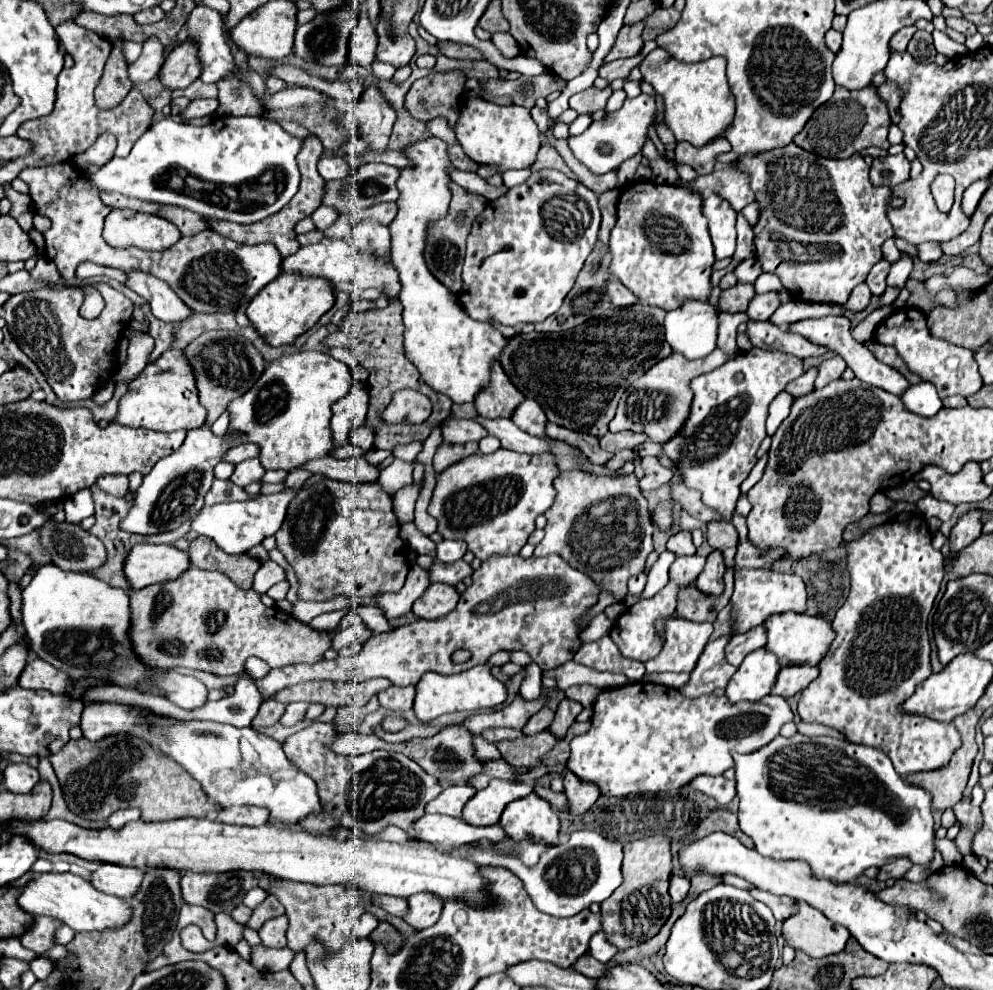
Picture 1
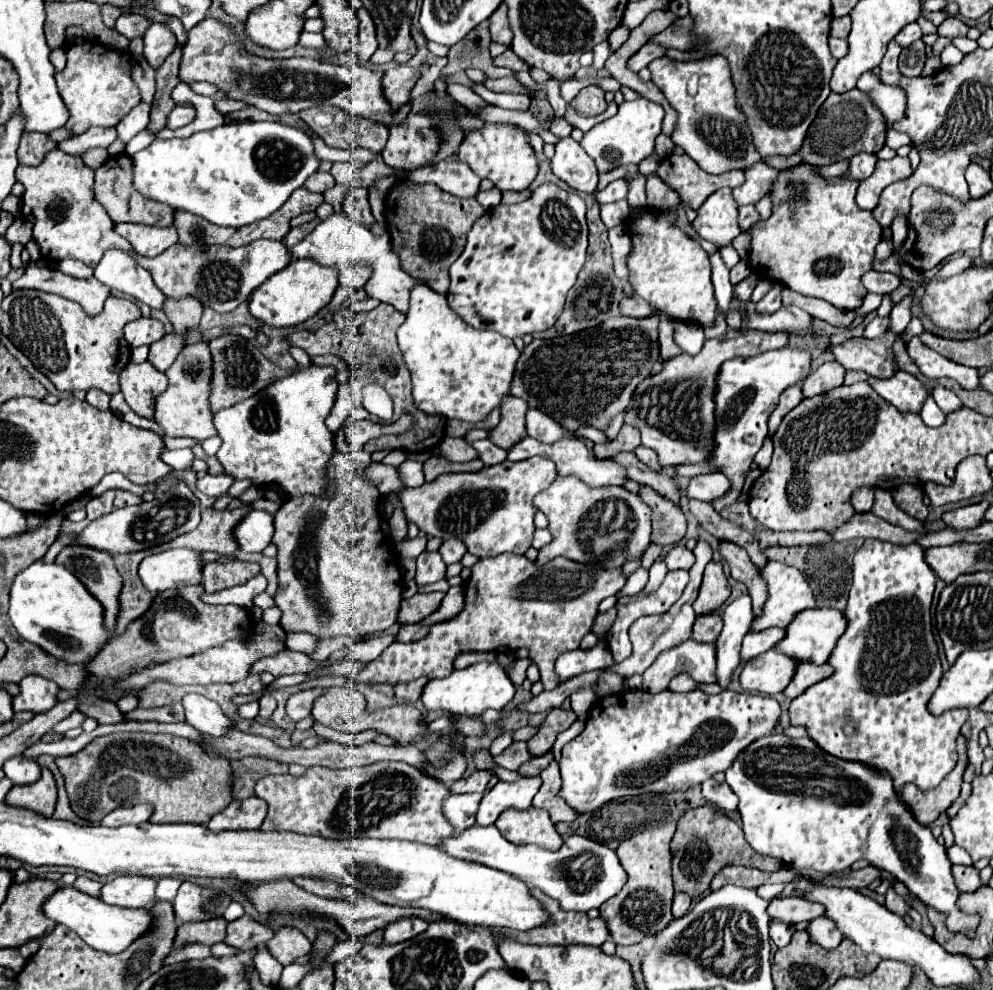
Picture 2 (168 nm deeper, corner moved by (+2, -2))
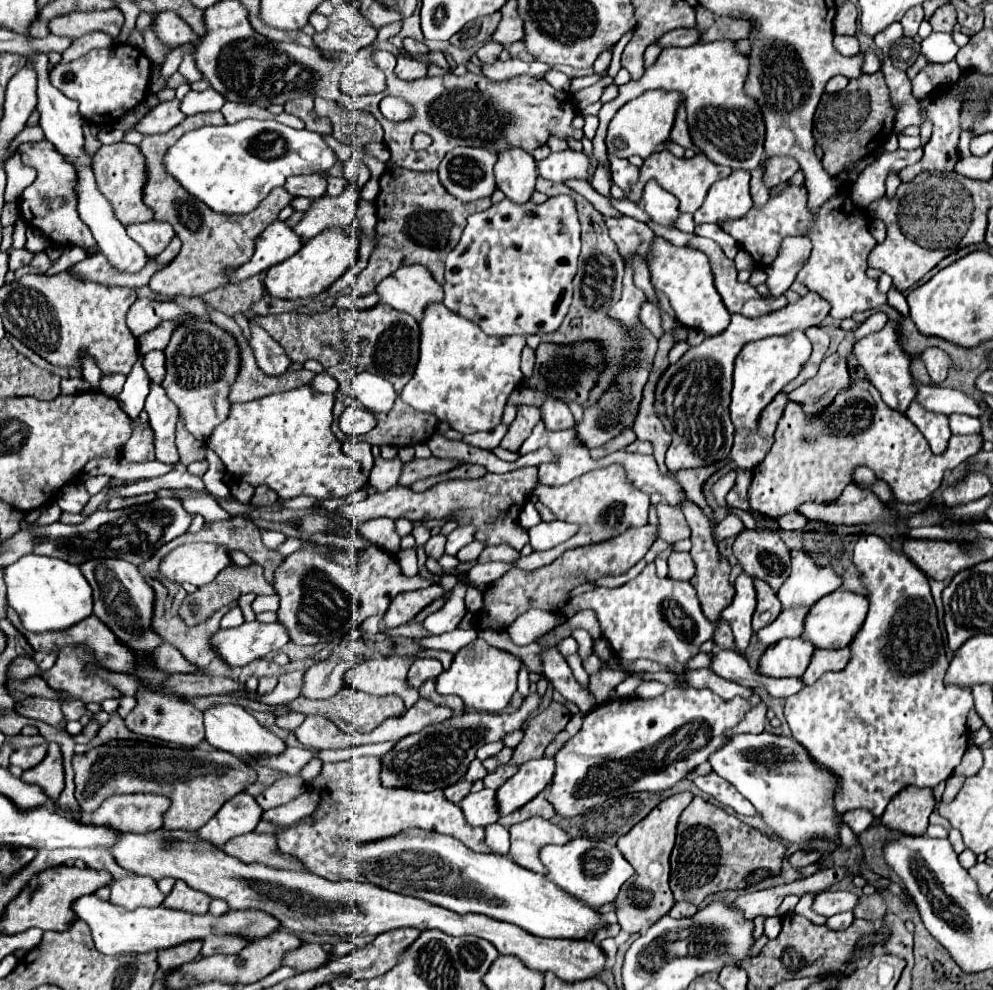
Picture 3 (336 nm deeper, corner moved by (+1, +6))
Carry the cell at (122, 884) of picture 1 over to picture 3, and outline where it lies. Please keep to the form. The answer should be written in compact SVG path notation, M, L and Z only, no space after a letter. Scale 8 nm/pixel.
M129 874L121 880L111 882L111 902L127 910L135 910L139 906L159 906L163 898L165 894L149 876Z

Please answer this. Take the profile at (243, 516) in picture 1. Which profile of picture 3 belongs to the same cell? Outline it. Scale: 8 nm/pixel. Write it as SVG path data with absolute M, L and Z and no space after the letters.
M263 530L263 544L265 544L269 550L277 550L285 540L287 540L287 536L281 534L281 532Z

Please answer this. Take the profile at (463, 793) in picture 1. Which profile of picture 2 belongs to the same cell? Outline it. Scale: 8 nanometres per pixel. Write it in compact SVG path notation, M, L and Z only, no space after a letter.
M450 794L442 804L444 818L454 826L456 832L462 832L476 824L476 810L480 800L482 794Z

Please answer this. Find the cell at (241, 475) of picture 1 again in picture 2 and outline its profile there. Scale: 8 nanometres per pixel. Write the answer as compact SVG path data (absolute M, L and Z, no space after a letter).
M206 474L204 478L198 480L198 490L202 490L208 496L218 498L218 496L226 494L232 484L234 484L234 476L230 476L230 474L218 474L218 476Z

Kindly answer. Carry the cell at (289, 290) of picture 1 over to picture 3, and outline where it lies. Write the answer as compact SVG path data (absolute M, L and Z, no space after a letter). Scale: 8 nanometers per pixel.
M323 230L321 234L311 238L311 242L305 242L303 248L289 260L283 260L281 264L269 268L265 276L265 288L275 298L297 300L317 296L347 272L351 262L357 258L357 252L359 252L359 240L353 238L351 234L343 230Z

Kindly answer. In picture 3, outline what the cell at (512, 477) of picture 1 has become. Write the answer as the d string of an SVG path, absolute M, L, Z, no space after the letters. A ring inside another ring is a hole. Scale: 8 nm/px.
M527 466L519 468L507 474L485 474L477 480L449 480L441 482L427 492L413 492L405 486L393 486L387 492L369 492L369 496L361 502L353 502L347 506L341 506L335 510L337 516L353 522L355 526L361 526L373 518L409 518L409 520L439 520L445 516L461 518L459 524L473 524L477 526L475 538L485 542L487 546L493 544L511 544L517 552L529 542L527 530L519 526L519 512L523 504L529 500L529 492L537 484L537 468ZM425 516L425 518L423 518Z

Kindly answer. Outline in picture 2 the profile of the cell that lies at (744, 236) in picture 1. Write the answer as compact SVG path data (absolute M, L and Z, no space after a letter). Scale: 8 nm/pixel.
M744 206L738 210L738 226L742 230L748 230L756 222L758 222L758 212L754 206Z

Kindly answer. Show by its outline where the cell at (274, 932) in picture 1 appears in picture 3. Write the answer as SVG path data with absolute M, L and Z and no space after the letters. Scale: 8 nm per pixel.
M303 944L285 956L285 966L291 966L295 972L315 970L325 962L329 962L329 954L319 944Z

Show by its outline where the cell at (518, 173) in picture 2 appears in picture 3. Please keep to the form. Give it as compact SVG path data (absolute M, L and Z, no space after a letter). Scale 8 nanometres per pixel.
M509 148L499 154L495 164L497 188L515 204L531 200L535 190L537 166L531 154L521 148Z

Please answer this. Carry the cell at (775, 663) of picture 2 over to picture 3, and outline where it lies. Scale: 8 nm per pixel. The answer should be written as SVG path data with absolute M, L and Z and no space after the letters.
M783 638L775 646L769 646L761 656L759 672L771 678L787 678L787 676L803 676L815 646L811 646L803 638Z

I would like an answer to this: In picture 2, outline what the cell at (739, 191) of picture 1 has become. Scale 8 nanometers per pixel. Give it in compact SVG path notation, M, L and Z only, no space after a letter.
M756 162L744 174L746 174L746 182L740 188L732 190L732 196L738 202L738 206L756 204L760 198L764 198L770 192L770 186L776 180L778 170L770 168L768 164Z

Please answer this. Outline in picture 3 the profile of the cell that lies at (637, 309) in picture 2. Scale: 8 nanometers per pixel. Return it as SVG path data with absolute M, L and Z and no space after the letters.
M645 302L643 308L641 308L641 322L643 326L659 340L663 336L663 330L661 330L661 312L655 304L651 302Z

